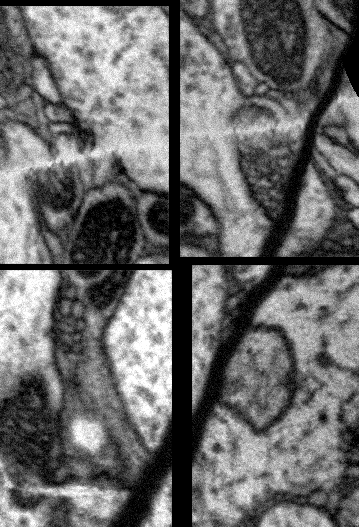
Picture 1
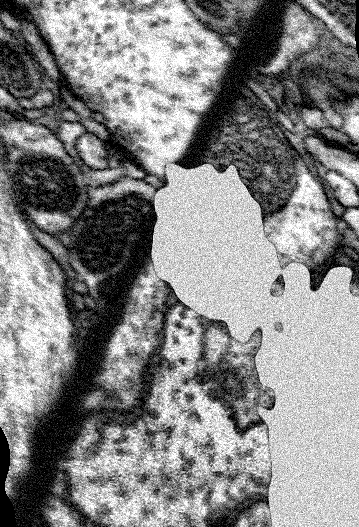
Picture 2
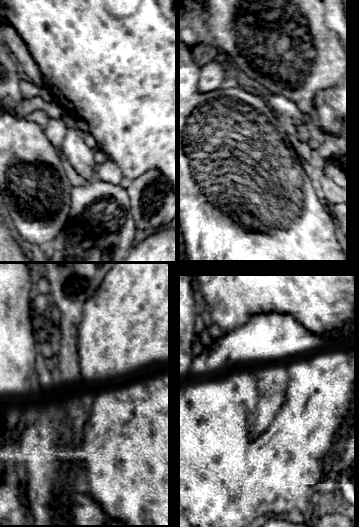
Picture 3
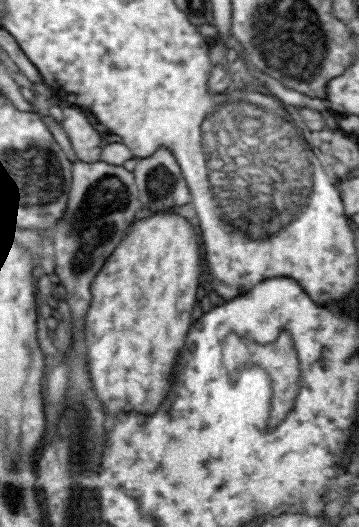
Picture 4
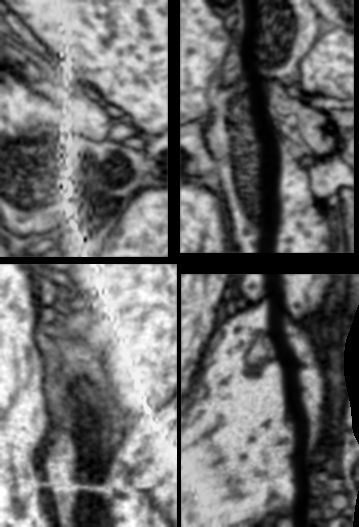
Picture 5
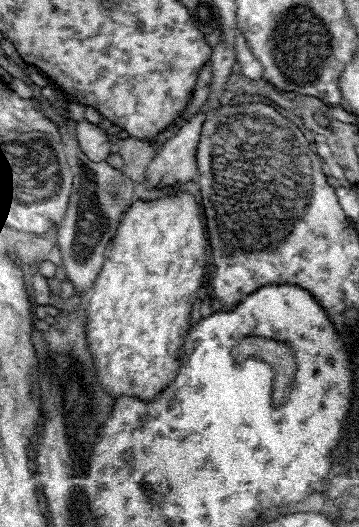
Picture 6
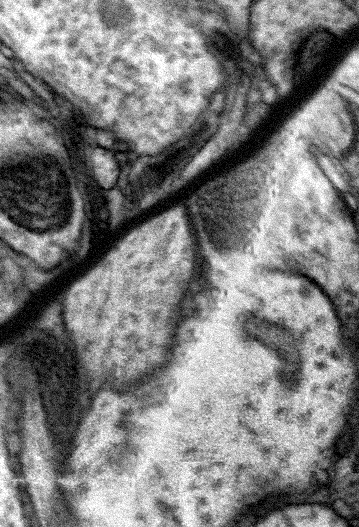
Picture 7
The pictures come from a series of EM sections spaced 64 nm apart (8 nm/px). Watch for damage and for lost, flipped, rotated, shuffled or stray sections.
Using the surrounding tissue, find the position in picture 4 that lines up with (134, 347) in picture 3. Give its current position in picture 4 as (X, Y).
(141, 324)

